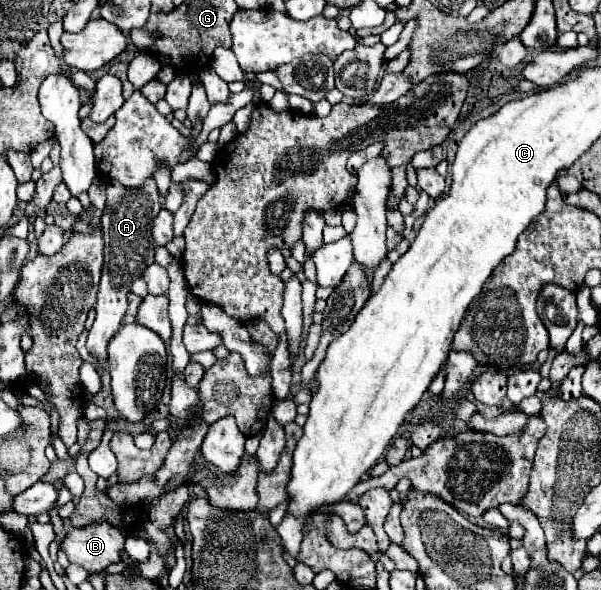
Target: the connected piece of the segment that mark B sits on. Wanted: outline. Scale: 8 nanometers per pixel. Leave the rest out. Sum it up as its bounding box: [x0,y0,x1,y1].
[60,524,124,572]

